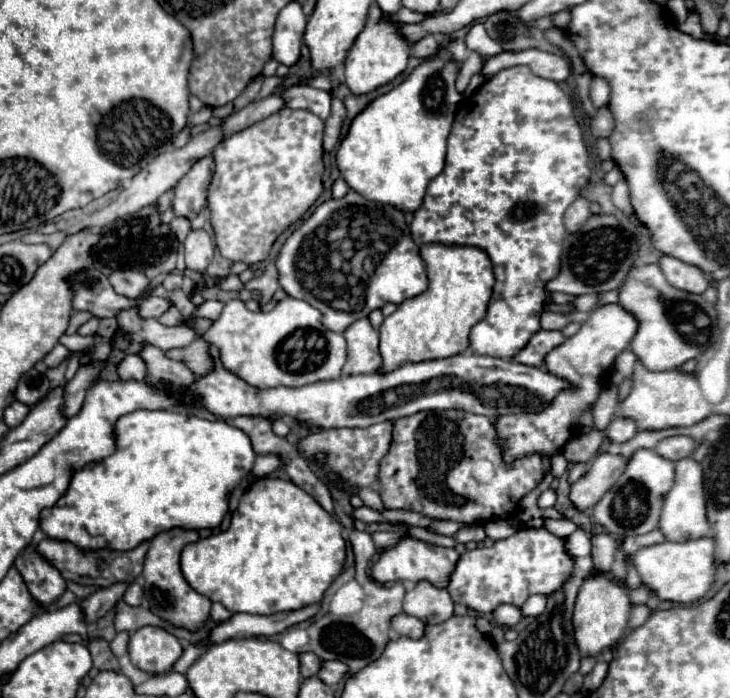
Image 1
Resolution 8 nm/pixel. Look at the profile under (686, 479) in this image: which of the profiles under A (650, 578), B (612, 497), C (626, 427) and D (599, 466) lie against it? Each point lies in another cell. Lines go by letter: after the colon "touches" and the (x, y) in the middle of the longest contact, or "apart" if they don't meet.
A: touches (686, 540)
B: touches (663, 499)
C: apart
D: apart

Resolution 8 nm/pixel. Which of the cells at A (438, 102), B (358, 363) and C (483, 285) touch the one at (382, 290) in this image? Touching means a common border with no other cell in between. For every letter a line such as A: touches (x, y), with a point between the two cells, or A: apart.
A: touches (376, 201)
B: touches (354, 322)
C: touches (427, 279)

